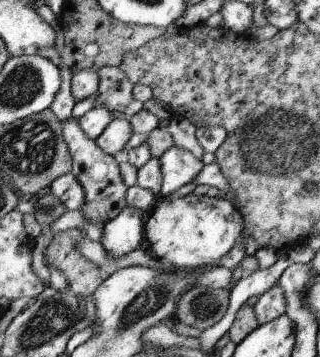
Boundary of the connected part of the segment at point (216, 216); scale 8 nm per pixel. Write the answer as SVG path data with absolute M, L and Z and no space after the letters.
M192 193L173 200L159 199L143 224L144 237L153 256L174 268L214 265L234 247L242 228L241 215L229 200L204 195L196 197Z

